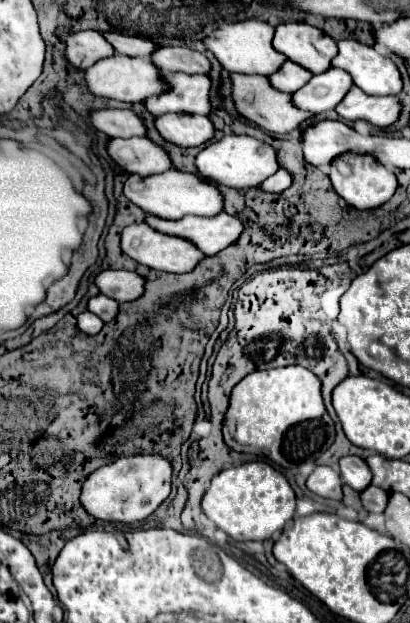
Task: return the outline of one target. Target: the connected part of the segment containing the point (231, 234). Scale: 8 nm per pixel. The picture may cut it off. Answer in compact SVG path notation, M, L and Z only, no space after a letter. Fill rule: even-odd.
M145 212L145 222L163 234L179 236L183 240L191 240L203 254L211 256L233 244L241 232L243 224L239 218L219 212L217 216L183 216L179 220L155 218Z

